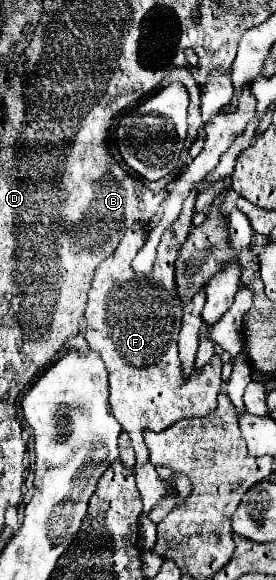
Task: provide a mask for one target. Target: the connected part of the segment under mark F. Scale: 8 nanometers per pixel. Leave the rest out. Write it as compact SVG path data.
M196 190L190 192L180 216L172 222L170 228L164 230L152 272L138 274L130 268L130 262L148 240L150 226L140 222L126 230L114 254L98 266L84 314L88 346L102 356L108 370L112 414L122 424L122 430L128 432L134 444L136 488L144 500L146 514L152 510L156 500L170 490L166 490L164 482L162 488L152 488L148 484L148 470L154 470L154 466L148 460L146 444L142 442L142 430L148 428L160 432L162 428L170 428L170 424L182 418L208 416L216 410L216 398L222 388L220 356L215 354L202 370L196 368L196 376L186 376L182 372L182 362L178 360L176 346L182 318L182 302L176 294L174 260L190 234L196 194Z

